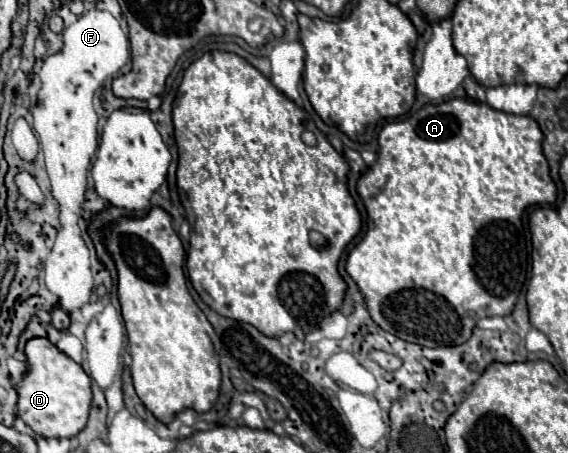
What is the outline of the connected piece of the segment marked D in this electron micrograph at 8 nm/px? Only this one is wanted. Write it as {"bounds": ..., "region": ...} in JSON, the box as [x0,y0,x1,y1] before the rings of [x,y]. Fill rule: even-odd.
{"bounds":[17,337,91,437],"region":[[[31,337],[25,343],[27,371],[17,383],[19,417],[43,437],[73,437],[89,417],[91,379],[79,363],[59,351],[47,337]]]}

